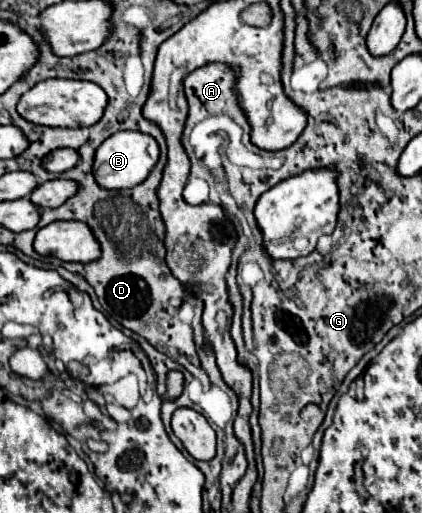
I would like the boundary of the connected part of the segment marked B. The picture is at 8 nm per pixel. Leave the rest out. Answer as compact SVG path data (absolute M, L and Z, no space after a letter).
M132 130L116 132L110 138L106 138L94 154L94 166L92 166L94 180L98 182L98 186L106 190L134 188L146 180L146 176L158 162L158 156L160 156L160 150L152 136L142 134L142 132L132 132Z

